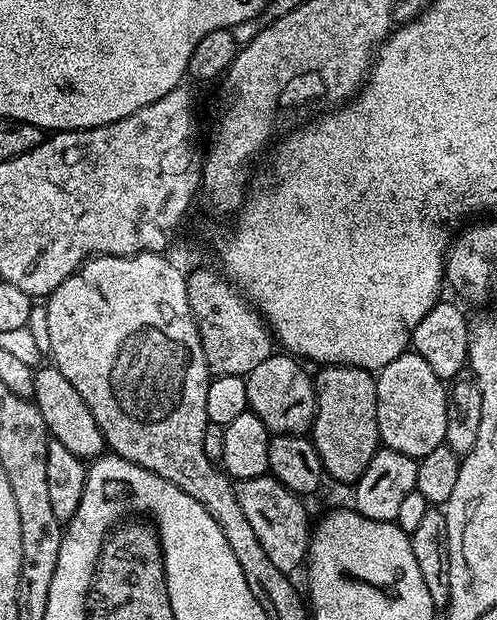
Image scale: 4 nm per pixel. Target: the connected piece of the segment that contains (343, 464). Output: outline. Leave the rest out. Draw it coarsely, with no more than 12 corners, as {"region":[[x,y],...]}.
{"region":[[373,371],[314,374],[312,443],[355,484],[382,446]]}

